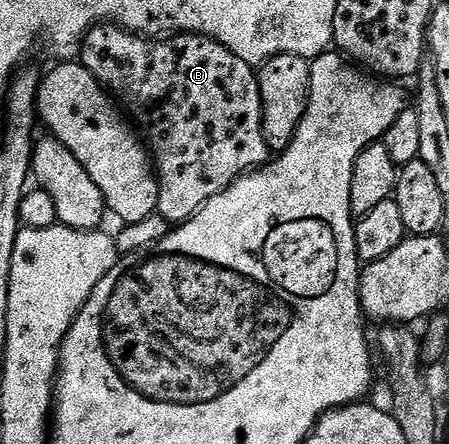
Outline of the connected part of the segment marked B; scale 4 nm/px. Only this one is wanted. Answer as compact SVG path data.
M101 24L93 27L92 30L89 31L89 34L82 44L80 53L81 52L81 56L78 56L79 61L97 78L100 85L103 86L109 94L119 99L123 109L130 115L131 121L138 127L139 133L146 139L146 146L150 151L150 157L154 163L156 176L160 179L160 191L158 192L156 213L161 214L168 223L183 224L191 221L193 216L199 212L204 205L214 200L214 198L221 194L226 188L230 188L238 179L243 178L245 174L263 167L265 163L269 161L270 151L264 139L262 92L260 91L259 73L257 73L253 66L246 64L246 60L238 60L238 56L234 56L234 52L230 52L230 48L226 48L222 44L218 44L209 38L203 38L200 34L178 34L165 37L163 40L153 40L147 36L134 34L131 30L125 30L122 26Z

